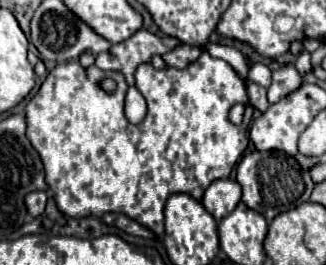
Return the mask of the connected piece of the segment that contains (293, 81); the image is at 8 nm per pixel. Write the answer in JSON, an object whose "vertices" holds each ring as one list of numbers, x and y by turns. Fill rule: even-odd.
{"vertices":[[287,64,281,66,277,70,273,70,273,82,267,88,267,98,271,104,279,102,283,96,291,94,293,90,297,90,303,84,303,78,299,76,299,72,295,70,295,66]]}

